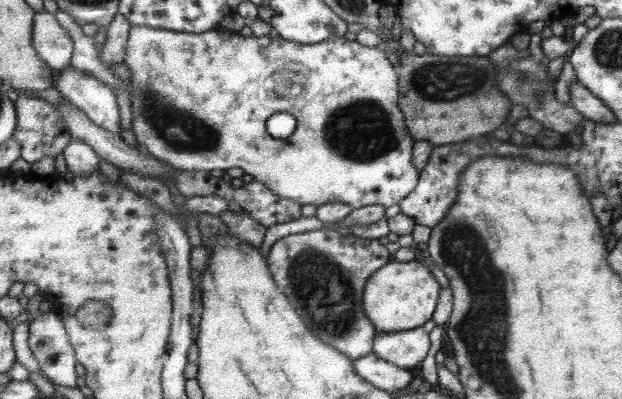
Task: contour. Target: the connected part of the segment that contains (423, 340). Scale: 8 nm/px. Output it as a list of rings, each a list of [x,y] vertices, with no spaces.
[[[415,328],[394,333],[377,333],[372,353],[392,365],[409,370],[419,365],[429,347],[428,334],[422,328]]]

